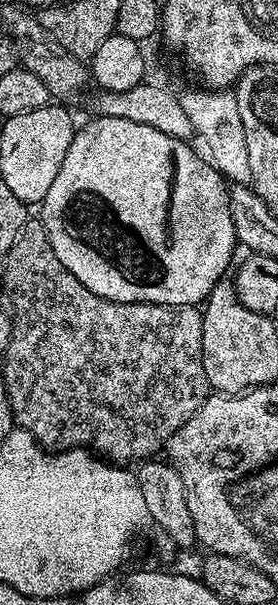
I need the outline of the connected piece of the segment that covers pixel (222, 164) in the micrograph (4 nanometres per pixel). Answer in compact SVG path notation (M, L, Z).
M221 88L216 92L205 92L209 94L184 94L180 95L183 104L183 112L187 112L187 117L191 119L191 128L194 135L205 141L205 146L209 149L207 153L208 161L212 162L214 168L221 173L222 178L230 183L239 186L249 186L251 183L251 163L247 157L247 132L243 132L243 116L239 116L239 104L236 93L228 89Z

